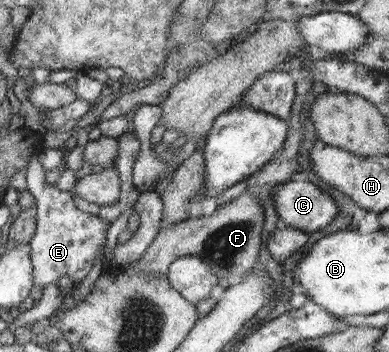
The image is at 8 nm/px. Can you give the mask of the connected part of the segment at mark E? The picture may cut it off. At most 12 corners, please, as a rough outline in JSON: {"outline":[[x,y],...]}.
{"outline":[[39,151],[26,189],[36,199],[27,244],[34,284],[87,277],[111,223],[47,183]]}

